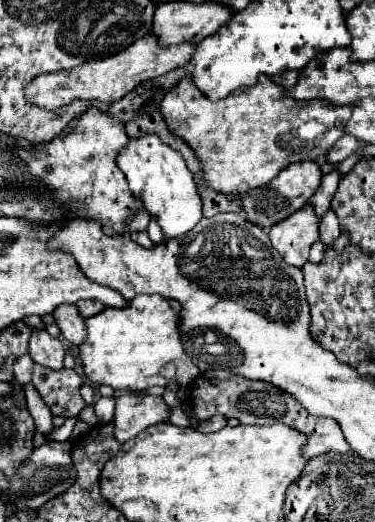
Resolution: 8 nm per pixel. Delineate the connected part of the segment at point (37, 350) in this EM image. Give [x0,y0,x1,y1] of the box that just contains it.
[30,329,64,369]

